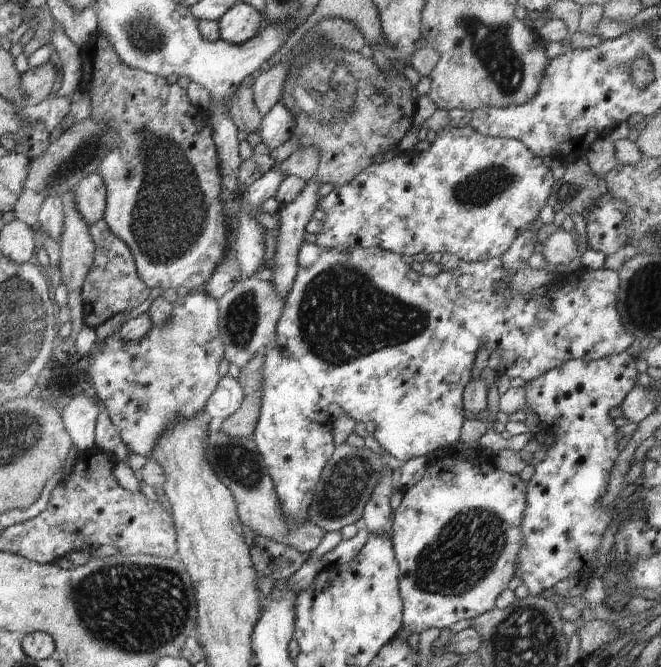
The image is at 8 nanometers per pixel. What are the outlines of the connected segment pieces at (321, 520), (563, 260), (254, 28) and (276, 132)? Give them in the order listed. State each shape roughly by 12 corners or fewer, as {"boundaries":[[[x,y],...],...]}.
{"boundaries":[[[336,445],[307,520],[325,533],[361,523],[384,463]],[[562,228],[542,244],[548,263],[562,266],[578,258],[574,232]],[[242,1],[218,22],[221,39],[248,42],[265,24],[261,12]],[[278,101],[259,128],[262,142],[277,149],[292,138],[295,116]]]}

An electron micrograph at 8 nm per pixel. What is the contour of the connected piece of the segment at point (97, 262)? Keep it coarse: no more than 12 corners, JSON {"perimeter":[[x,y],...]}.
{"perimeter":[[102,219],[81,288],[96,329],[151,294],[131,250]]}

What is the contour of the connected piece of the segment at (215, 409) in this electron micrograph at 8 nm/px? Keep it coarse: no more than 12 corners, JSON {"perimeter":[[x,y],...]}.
{"perimeter":[[220,378],[206,401],[208,418],[224,420],[240,408],[243,388]]}

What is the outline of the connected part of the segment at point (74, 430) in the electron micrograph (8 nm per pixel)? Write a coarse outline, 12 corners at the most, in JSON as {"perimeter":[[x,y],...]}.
{"perimeter":[[83,394],[61,408],[63,425],[81,453],[95,445],[99,407]]}

